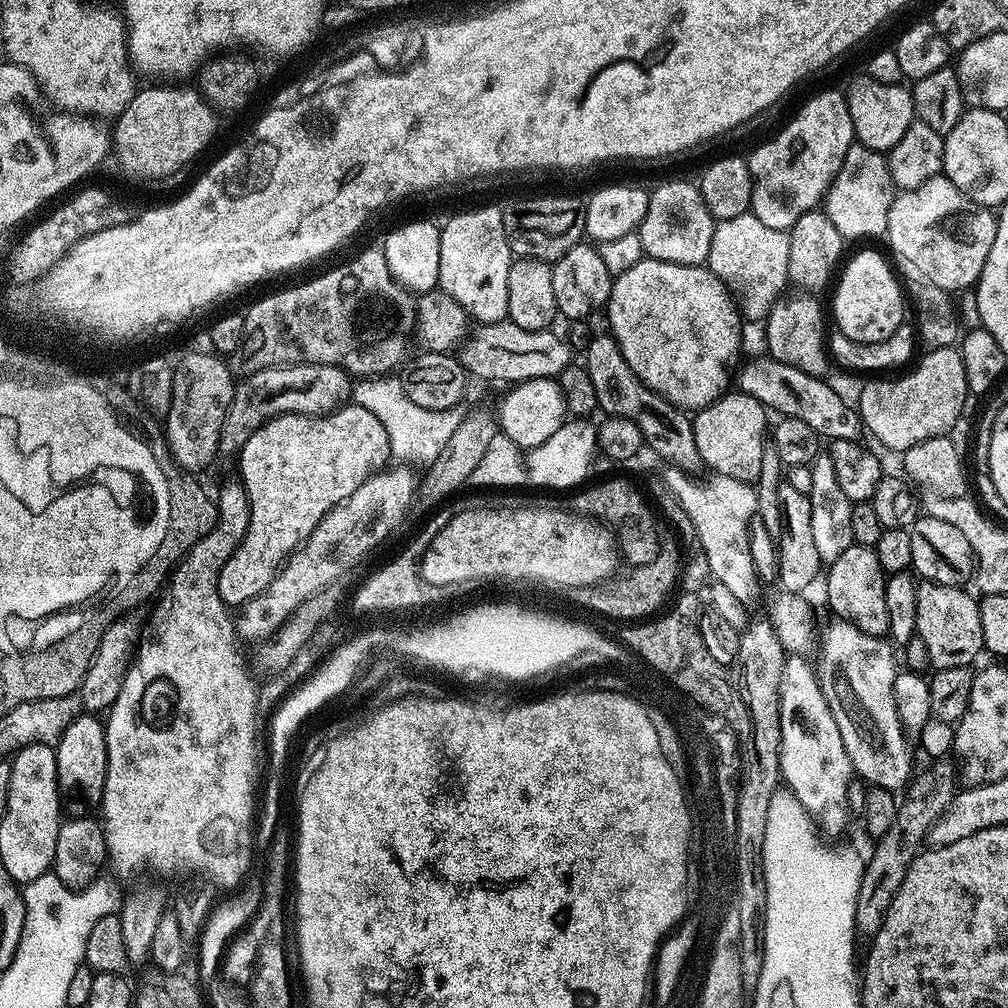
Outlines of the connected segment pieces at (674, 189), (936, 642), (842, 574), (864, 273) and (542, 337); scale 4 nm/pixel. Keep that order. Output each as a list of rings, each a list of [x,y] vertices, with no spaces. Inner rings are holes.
[[[668,180],[648,197],[646,218],[638,229],[645,257],[671,264],[703,265],[708,258],[714,221],[699,187],[684,180]]]
[[[924,582],[917,587],[916,635],[926,642],[928,663],[933,669],[966,668],[984,652],[982,618],[977,597],[955,584]]]
[[[852,543],[849,549],[827,569],[828,572],[828,604],[832,607],[833,617],[845,624],[853,624],[871,636],[883,637],[888,630],[886,614],[886,594],[884,582],[886,573],[875,548],[864,548]]]
[[[860,252],[848,265],[846,264],[843,265],[844,273],[843,268],[839,273],[840,281],[839,276],[835,281],[836,297],[832,300],[832,312],[836,315],[835,327],[842,334],[846,334],[846,338],[859,344],[873,344],[890,338],[890,334],[894,334],[894,330],[898,330],[905,323],[904,300],[906,304],[905,293],[900,293],[900,284],[896,281],[891,266],[876,252]]]
[[[511,322],[503,324],[481,324],[475,329],[477,332],[467,337],[459,345],[458,360],[463,365],[465,373],[481,376],[484,380],[512,380],[508,382],[519,382],[521,380],[551,380],[559,377],[566,370],[568,364],[573,363],[574,356],[568,349],[564,340],[555,336],[555,331],[535,332],[534,330],[522,330],[522,326],[514,326]]]

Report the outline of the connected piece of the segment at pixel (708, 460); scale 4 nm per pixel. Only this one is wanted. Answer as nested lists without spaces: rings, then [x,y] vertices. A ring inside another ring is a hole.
[[[729,390],[710,406],[699,409],[692,420],[692,429],[701,461],[707,467],[709,464],[713,473],[755,485],[762,471],[762,452],[770,432],[767,414],[765,404],[739,390]]]

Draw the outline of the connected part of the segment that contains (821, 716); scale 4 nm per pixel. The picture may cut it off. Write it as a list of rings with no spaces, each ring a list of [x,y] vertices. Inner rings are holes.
[[[803,657],[785,659],[781,672],[781,750],[780,774],[783,783],[811,815],[828,828],[840,828],[850,819],[846,790],[848,783],[854,778],[850,754],[846,754],[846,746],[842,746],[842,734],[838,734],[838,722],[834,722],[834,714],[824,697],[821,677]]]

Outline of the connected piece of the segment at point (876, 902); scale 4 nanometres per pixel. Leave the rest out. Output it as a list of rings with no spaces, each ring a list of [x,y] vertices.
[[[936,766],[933,772],[924,772],[920,777],[907,785],[908,797],[899,801],[894,826],[886,830],[875,841],[876,849],[872,857],[867,857],[862,882],[858,886],[858,902],[854,906],[854,926],[857,937],[871,938],[882,930],[882,922],[886,918],[886,910],[890,910],[890,902],[894,894],[898,894],[898,886],[902,886],[902,878],[906,878],[906,870],[912,865],[912,859],[921,851],[928,831],[934,822],[956,799],[958,791],[957,775],[948,768]]]

